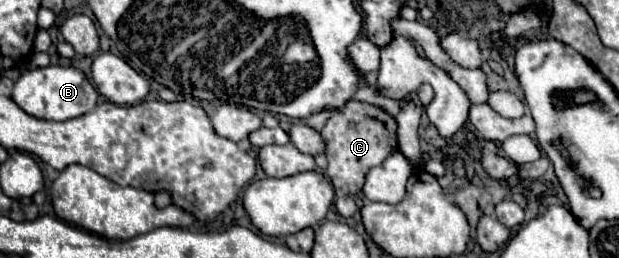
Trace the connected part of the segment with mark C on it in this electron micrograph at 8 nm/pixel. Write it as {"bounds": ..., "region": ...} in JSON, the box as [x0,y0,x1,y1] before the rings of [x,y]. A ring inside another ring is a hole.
{"bounds":[321,101,397,211],"region":[[[349,101],[341,111],[333,111],[329,121],[321,129],[321,137],[327,143],[327,161],[329,161],[327,177],[335,187],[337,201],[341,203],[339,211],[343,209],[343,205],[349,205],[349,201],[343,203],[345,199],[351,199],[351,195],[361,191],[367,171],[371,167],[381,165],[397,149],[395,129],[397,129],[395,119],[381,107],[369,103]]]}

